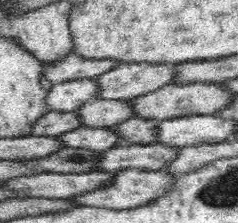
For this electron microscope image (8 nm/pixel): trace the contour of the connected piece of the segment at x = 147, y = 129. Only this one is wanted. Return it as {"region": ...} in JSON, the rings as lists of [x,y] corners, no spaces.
{"region":[[[130,117],[124,122],[119,122],[111,129],[119,136],[118,147],[130,145],[143,145],[157,142],[157,132],[159,120],[144,119],[140,117]]]}

